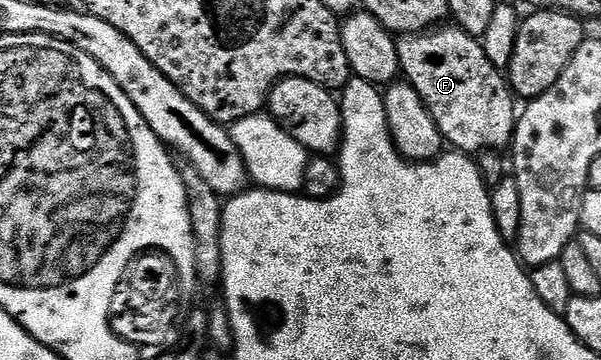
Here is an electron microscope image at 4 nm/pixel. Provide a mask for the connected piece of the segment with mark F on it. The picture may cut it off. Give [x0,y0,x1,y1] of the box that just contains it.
[398,25,517,153]

